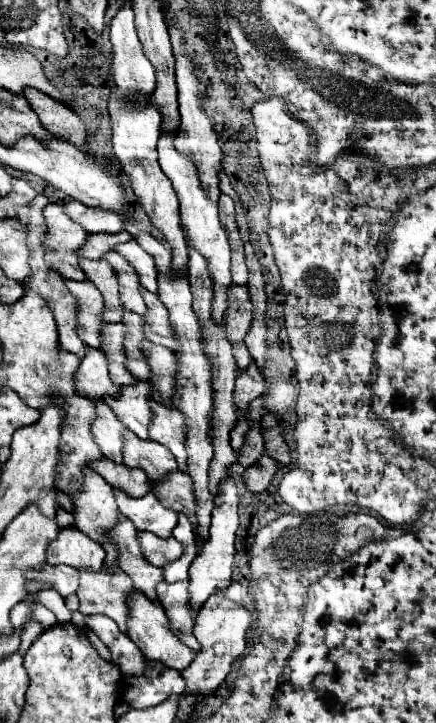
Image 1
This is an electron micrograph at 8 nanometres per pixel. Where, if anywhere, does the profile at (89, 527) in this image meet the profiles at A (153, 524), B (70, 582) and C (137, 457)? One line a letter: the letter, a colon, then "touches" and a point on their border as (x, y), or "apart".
A: touches (115, 501)
B: apart
C: apart

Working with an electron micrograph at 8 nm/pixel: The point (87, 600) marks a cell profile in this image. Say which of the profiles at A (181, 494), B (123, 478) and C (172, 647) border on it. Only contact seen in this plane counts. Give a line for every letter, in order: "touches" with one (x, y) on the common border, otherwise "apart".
A: apart
B: apart
C: touches (128, 613)

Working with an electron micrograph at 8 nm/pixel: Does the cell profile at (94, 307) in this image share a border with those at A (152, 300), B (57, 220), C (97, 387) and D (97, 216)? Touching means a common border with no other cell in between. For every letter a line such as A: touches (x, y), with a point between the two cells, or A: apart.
A: apart
B: touches (75, 280)
C: touches (92, 347)
D: apart

